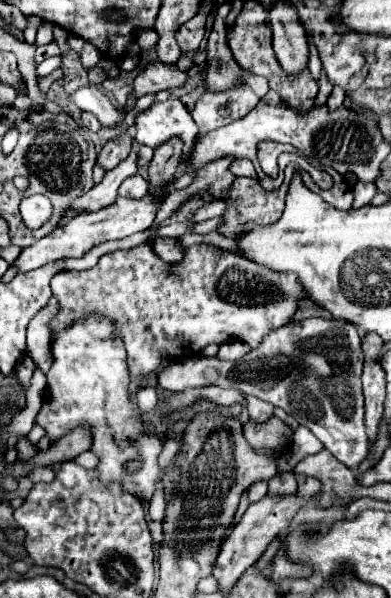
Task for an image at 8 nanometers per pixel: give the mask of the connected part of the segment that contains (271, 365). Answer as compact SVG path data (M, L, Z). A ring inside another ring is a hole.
M314 317L272 331L262 341L262 347L252 349L238 361L222 361L218 357L174 361L158 375L158 385L172 393L210 385L238 387L244 395L254 395L274 407L282 407L300 425L308 427L338 461L354 467L368 455L360 385L362 367L362 337L356 327L350 321Z

